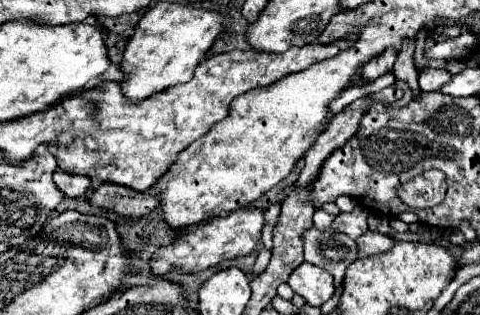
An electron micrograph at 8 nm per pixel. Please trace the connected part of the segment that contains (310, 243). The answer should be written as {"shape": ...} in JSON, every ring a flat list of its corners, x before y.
{"shape":[[330,228,306,230,306,234,304,234,304,260,314,266,320,266,332,274,334,286,336,286,334,294,342,294,346,268,356,258,358,258,358,246,346,234,334,232]]}

